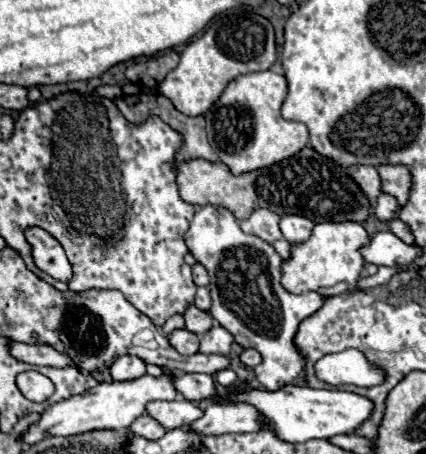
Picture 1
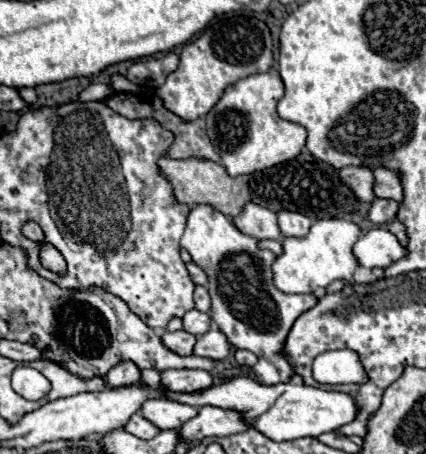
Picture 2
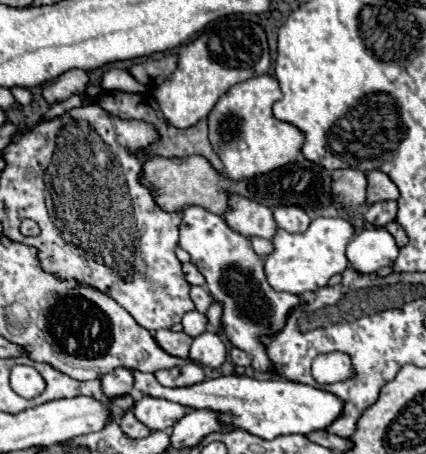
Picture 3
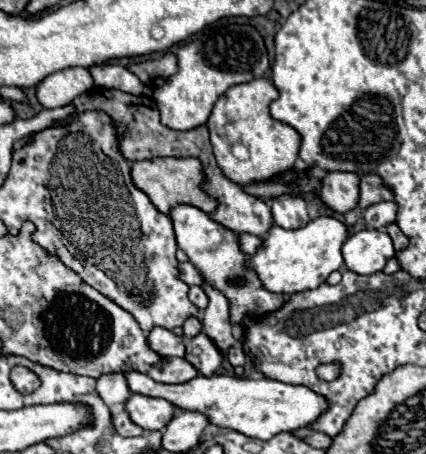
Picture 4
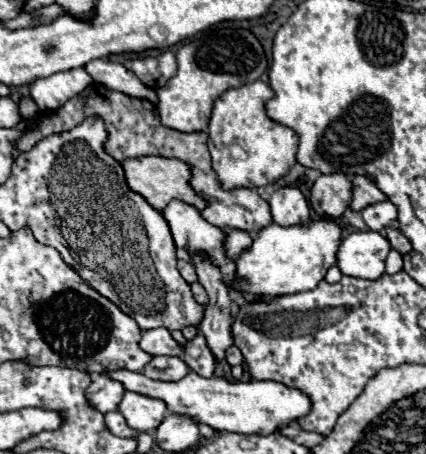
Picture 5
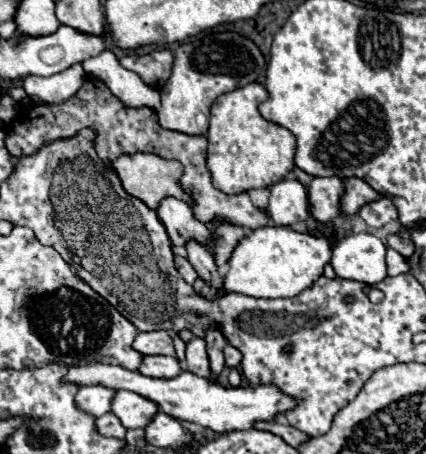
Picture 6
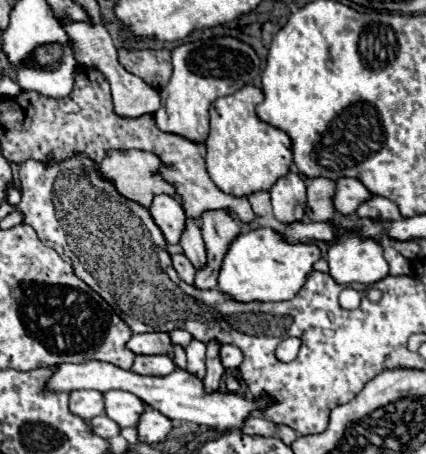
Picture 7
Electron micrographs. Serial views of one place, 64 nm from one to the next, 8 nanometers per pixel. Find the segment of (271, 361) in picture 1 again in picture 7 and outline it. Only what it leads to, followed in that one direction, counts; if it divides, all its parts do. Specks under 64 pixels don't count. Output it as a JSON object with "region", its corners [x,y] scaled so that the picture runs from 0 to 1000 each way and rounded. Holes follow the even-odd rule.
{"region":[[[371,427],[371,432],[362,432],[357,454],[347,463],[352,463],[352,476],[366,489],[366,498],[380,507],[390,533],[418,537],[423,511],[432,507],[432,485],[437,485],[437,471],[423,458],[423,449],[404,432]]]}

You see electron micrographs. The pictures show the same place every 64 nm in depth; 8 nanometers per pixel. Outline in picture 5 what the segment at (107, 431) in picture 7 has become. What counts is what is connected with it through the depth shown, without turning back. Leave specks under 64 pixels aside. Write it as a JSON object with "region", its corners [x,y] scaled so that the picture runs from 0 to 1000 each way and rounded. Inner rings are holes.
{"region":[[[249,907],[249,912],[244,912],[244,934],[249,934],[249,943],[254,943],[268,960],[282,960],[282,965],[319,960],[319,947],[300,943],[300,938],[291,934],[291,921],[282,916],[282,907]]]}

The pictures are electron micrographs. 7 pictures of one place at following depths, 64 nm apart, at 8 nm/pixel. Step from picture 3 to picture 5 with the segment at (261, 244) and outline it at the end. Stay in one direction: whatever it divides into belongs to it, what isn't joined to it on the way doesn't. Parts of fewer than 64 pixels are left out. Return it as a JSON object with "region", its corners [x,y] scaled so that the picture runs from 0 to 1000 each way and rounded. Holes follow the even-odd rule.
{"region":[[[531,507],[531,529],[526,529],[526,551],[535,568],[549,568],[554,559],[563,559],[573,546],[582,546],[582,537],[592,537],[592,524],[582,511],[573,507]]]}

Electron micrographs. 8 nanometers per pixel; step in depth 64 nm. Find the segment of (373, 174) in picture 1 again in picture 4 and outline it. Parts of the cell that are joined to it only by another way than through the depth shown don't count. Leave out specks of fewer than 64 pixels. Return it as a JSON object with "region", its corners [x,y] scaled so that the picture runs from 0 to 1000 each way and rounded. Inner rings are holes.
{"region":[[[770,379],[761,388],[761,396],[756,396],[746,432],[751,432],[756,449],[765,449],[770,458],[779,458],[793,471],[808,471],[808,467],[817,467],[817,463],[826,463],[836,454],[836,441],[840,441],[840,414],[836,414],[836,405],[840,401],[845,401],[845,392],[831,379]]]}

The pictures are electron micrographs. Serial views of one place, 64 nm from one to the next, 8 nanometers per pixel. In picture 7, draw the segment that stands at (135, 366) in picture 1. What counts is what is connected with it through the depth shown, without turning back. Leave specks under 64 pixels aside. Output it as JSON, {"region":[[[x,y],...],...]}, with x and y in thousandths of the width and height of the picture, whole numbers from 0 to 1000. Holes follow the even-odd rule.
{"region":[[[225,859],[164,863],[164,907],[197,925],[244,912],[244,877]]]}

